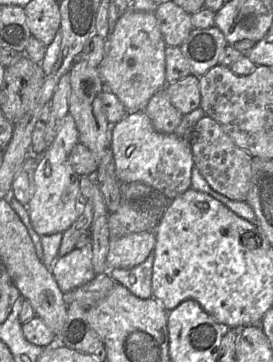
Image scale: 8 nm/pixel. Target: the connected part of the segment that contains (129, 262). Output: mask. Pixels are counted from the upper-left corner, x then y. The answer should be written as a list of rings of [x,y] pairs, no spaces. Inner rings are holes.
[[[139,232],[112,239],[106,257],[108,269],[132,269],[143,263],[153,252],[155,232]]]

